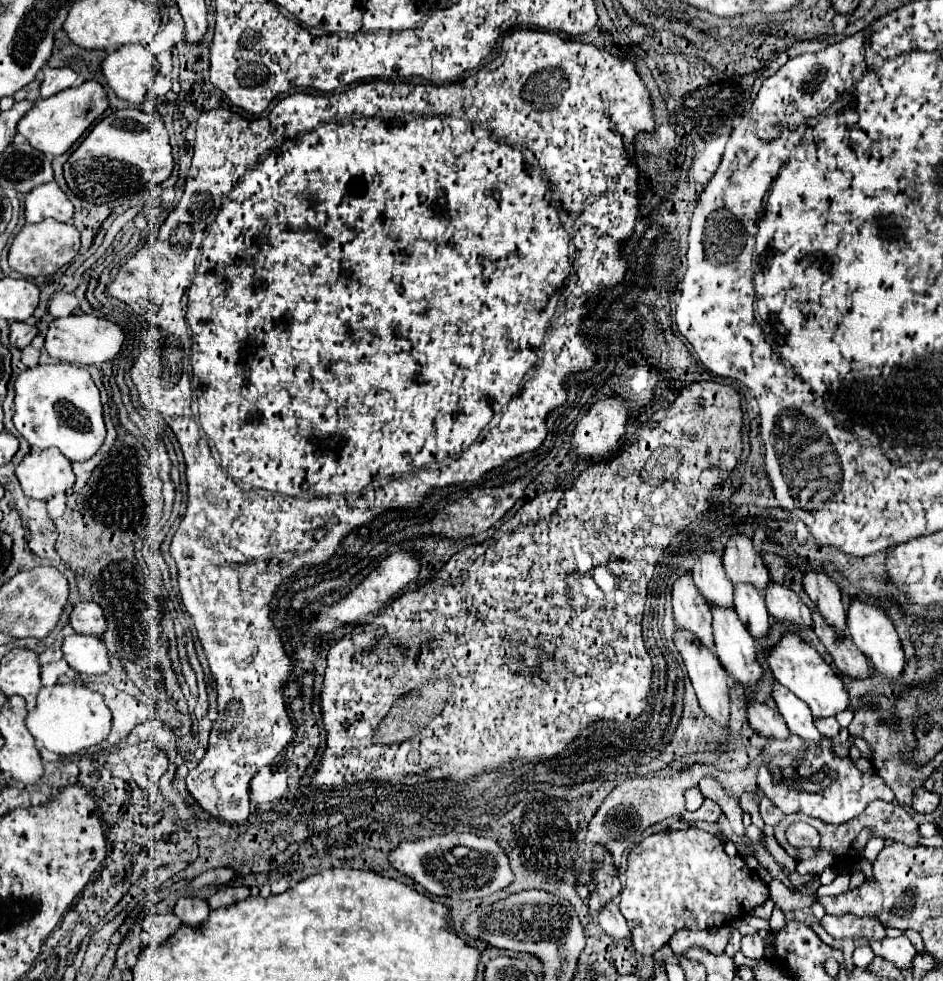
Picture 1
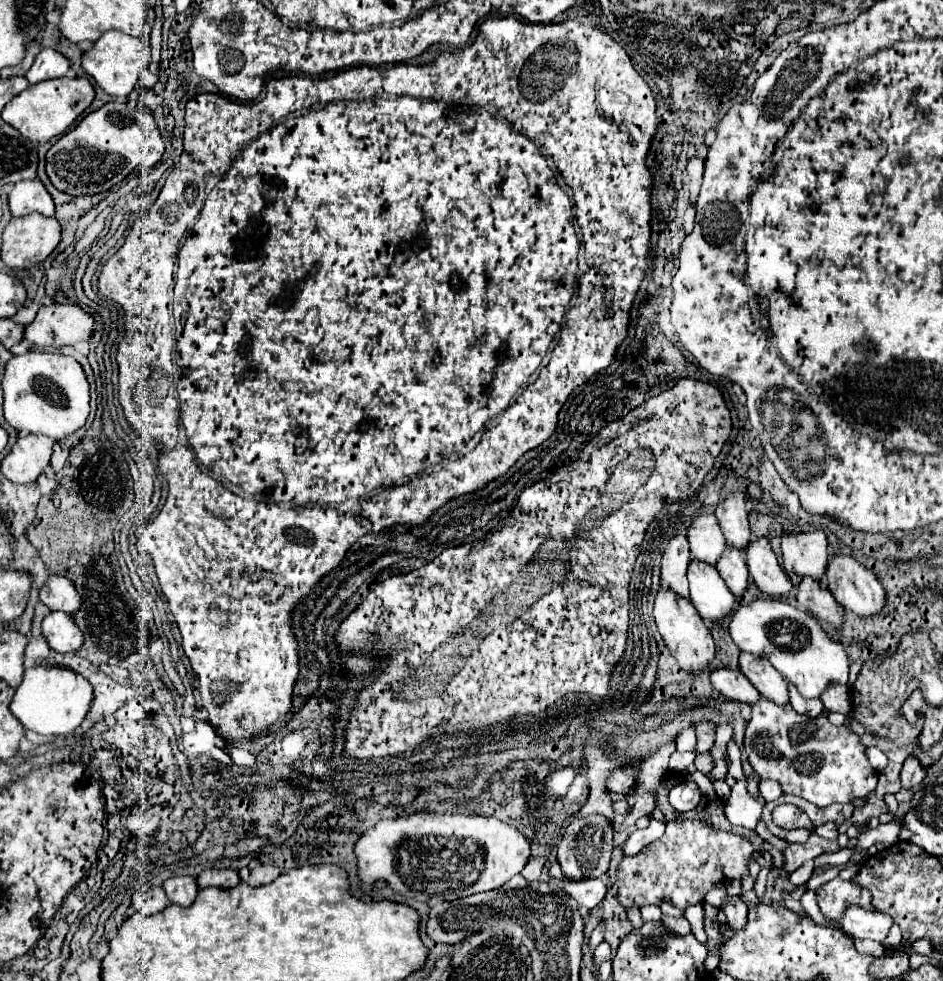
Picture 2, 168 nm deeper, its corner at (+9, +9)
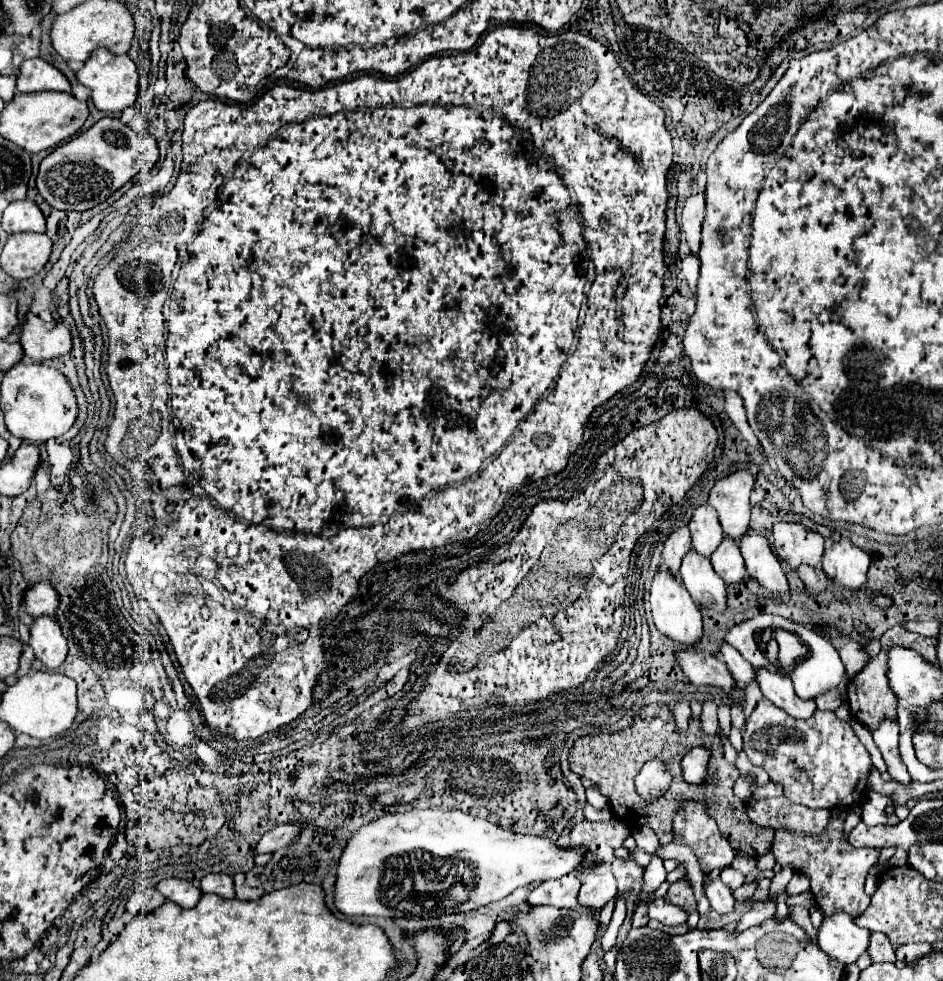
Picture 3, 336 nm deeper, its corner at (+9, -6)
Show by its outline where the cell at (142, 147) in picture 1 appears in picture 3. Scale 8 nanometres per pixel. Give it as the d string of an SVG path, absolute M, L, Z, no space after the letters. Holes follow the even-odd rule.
M106 116L74 140L48 154L40 164L36 186L52 208L82 212L106 202L138 172L150 172L158 158L158 142L150 134L136 134L118 118Z

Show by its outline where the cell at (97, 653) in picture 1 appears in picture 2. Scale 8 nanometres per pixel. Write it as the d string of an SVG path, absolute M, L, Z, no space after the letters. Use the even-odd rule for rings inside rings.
M50 611L42 619L42 633L50 649L54 649L56 653L78 651L84 639L72 617L64 611Z

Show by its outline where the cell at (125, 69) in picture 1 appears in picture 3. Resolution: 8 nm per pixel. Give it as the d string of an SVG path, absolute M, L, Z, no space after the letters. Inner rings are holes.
M96 48L90 54L90 58L86 60L86 64L76 72L76 78L80 84L84 84L86 88L92 90L92 102L98 110L122 112L124 108L128 108L136 102L138 72L136 72L134 60L128 54L118 56L114 52L108 52L108 48Z

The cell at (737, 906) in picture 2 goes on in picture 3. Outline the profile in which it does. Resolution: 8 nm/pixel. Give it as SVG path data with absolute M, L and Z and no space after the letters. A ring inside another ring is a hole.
M704 878L704 884L706 884L706 896L708 896L712 908L720 916L726 916L726 914L734 912L734 898L732 898L732 892L726 884L722 884L720 880L710 882L708 878Z

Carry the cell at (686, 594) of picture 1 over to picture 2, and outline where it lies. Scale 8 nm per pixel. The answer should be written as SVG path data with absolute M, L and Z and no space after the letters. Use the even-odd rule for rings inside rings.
M678 533L670 539L664 557L662 557L662 585L668 585L670 589L676 589L676 593L682 593L682 597L688 595L688 579L686 579L686 567L692 559L688 549L686 533Z

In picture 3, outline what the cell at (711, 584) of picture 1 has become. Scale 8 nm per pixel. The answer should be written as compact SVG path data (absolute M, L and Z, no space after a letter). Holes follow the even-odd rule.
M702 504L696 508L688 528L692 532L692 548L706 558L712 556L712 552L720 546L720 540L724 538L716 510L710 504Z

